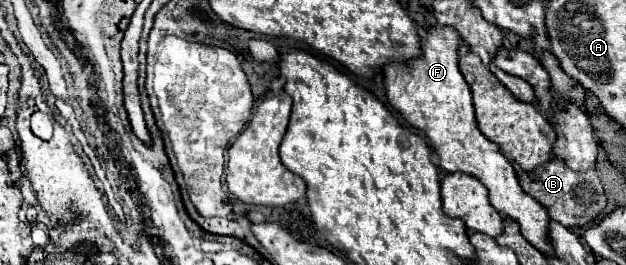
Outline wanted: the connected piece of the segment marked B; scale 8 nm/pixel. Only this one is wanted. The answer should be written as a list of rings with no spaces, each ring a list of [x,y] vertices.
[[[549,160],[547,164],[537,166],[533,172],[521,170],[521,166],[517,166],[517,162],[513,162],[513,168],[517,172],[521,188],[547,208],[551,220],[557,220],[559,224],[563,224],[567,228],[591,224],[605,210],[607,196],[603,192],[603,184],[595,170],[573,172],[559,160]]]

